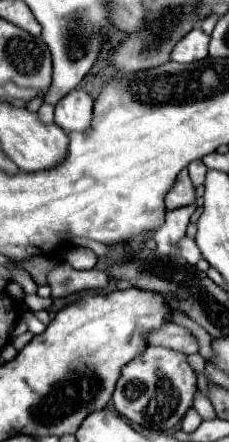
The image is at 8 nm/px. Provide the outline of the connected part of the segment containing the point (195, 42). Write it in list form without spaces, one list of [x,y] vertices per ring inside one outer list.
[[[194,28],[182,40],[176,42],[172,50],[172,60],[184,62],[184,64],[202,60],[208,56],[208,42],[210,42],[210,36],[204,34],[200,28]]]

